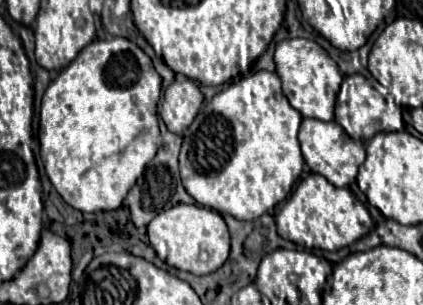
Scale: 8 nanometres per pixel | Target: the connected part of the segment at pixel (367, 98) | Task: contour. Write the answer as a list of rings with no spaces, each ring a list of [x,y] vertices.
[[[361,74],[345,76],[335,105],[335,121],[341,125],[345,133],[351,138],[371,140],[377,132],[393,132],[404,129],[402,108],[395,103],[391,94],[390,105],[387,104],[385,98],[367,82],[365,76],[361,76]]]

